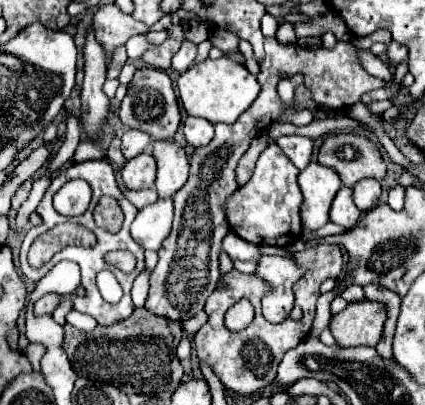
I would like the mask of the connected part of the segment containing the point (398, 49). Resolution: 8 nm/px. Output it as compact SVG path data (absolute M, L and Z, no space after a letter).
M390 42L386 54L388 54L390 66L398 66L398 64L408 60L408 48L404 44L398 44L398 42Z

